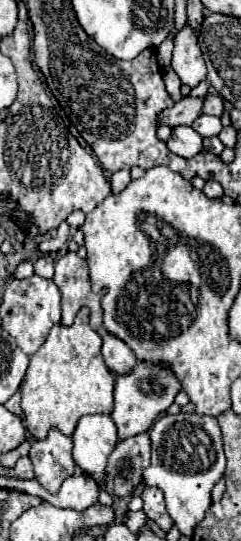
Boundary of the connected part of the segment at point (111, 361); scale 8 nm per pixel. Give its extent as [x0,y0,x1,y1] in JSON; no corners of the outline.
[101,334,137,378]

